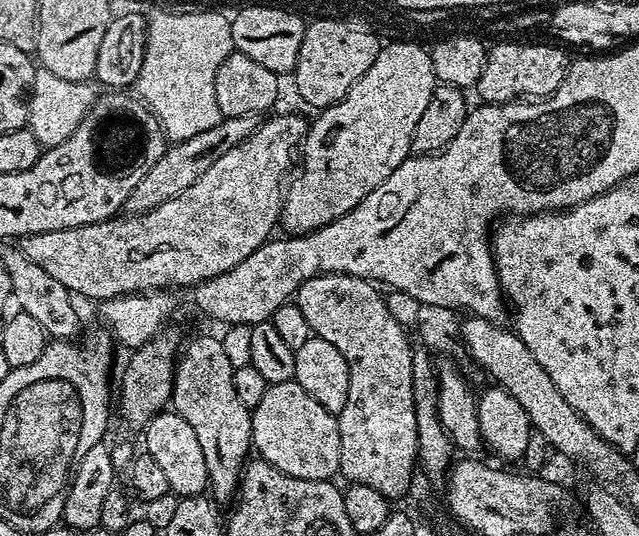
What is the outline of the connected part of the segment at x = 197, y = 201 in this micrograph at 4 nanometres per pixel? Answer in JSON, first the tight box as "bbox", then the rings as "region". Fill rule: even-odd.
{"bbox":[21,114,308,300],"region":[[[274,114],[264,117],[260,121],[259,127],[249,137],[241,140],[241,144],[237,144],[237,148],[229,148],[229,152],[225,152],[225,156],[219,157],[194,184],[189,184],[189,188],[185,188],[185,192],[181,192],[181,196],[173,196],[173,200],[165,200],[165,204],[161,204],[144,214],[116,216],[107,219],[105,222],[85,224],[77,228],[65,228],[57,232],[28,234],[21,242],[24,256],[28,257],[34,264],[40,265],[45,272],[49,272],[49,275],[53,276],[58,283],[63,284],[72,295],[79,298],[80,296],[83,298],[99,298],[98,300],[120,298],[126,294],[145,294],[148,290],[169,290],[196,286],[198,282],[207,282],[213,276],[221,276],[225,272],[229,272],[229,268],[237,268],[237,264],[241,264],[241,260],[245,260],[245,256],[253,256],[253,252],[257,252],[257,248],[261,248],[263,243],[272,237],[273,231],[271,229],[280,225],[285,183],[289,178],[287,169],[291,166],[291,157],[294,154],[296,157],[303,137],[307,134],[308,119],[303,119],[299,114]]]}

